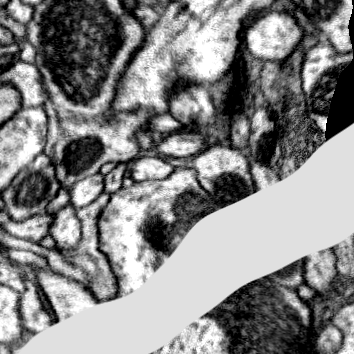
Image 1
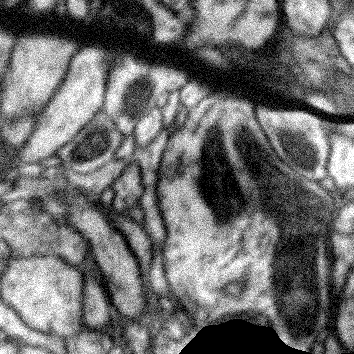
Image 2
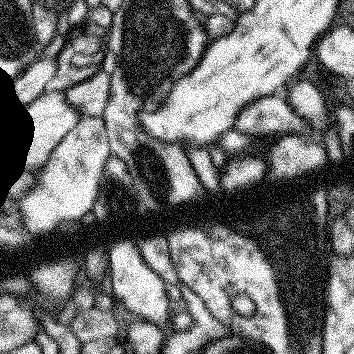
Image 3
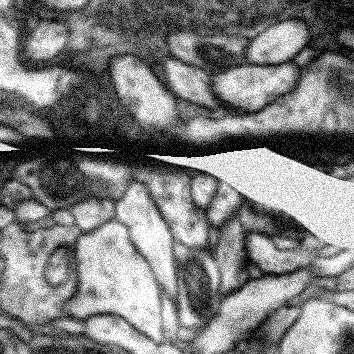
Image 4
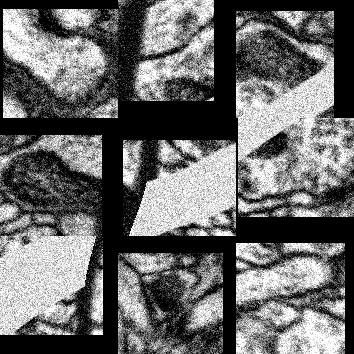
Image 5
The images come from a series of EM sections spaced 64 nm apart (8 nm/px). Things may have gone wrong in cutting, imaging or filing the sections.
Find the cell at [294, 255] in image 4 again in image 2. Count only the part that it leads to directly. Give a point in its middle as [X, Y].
[128, 190]

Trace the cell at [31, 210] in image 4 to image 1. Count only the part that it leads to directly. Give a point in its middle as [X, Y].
[21, 13]

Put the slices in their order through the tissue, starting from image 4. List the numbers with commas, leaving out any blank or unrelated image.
4, 5, 2, 1, 3

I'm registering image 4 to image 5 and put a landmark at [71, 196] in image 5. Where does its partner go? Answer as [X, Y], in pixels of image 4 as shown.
[84, 191]

